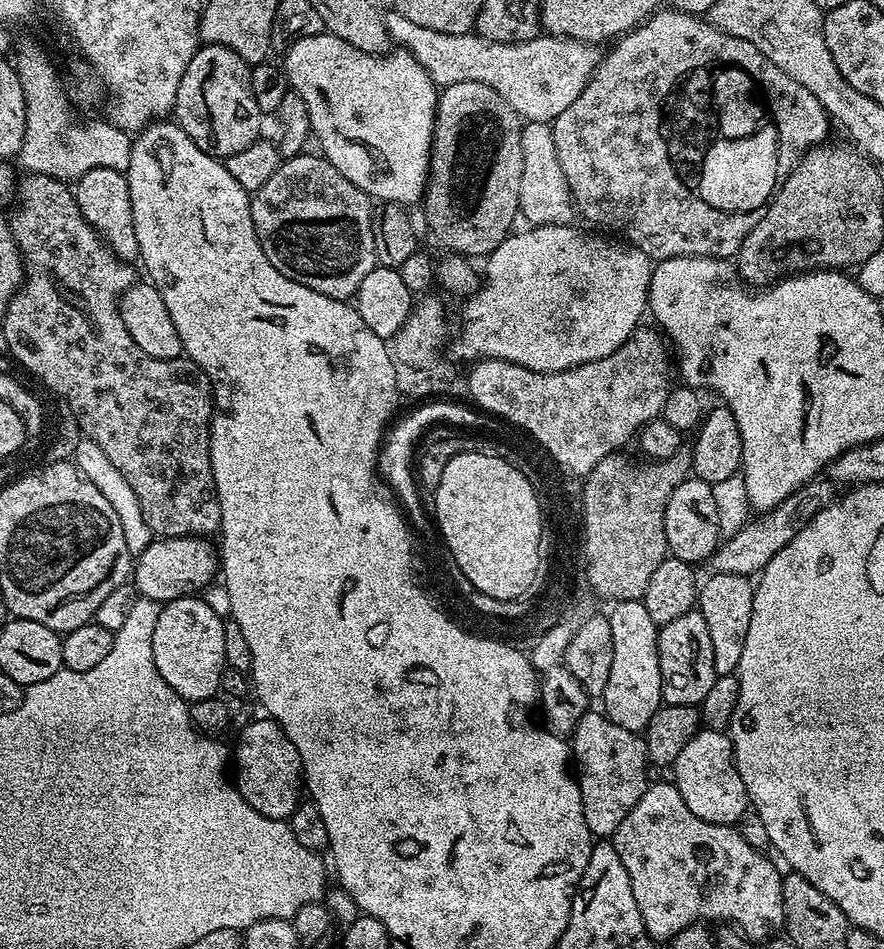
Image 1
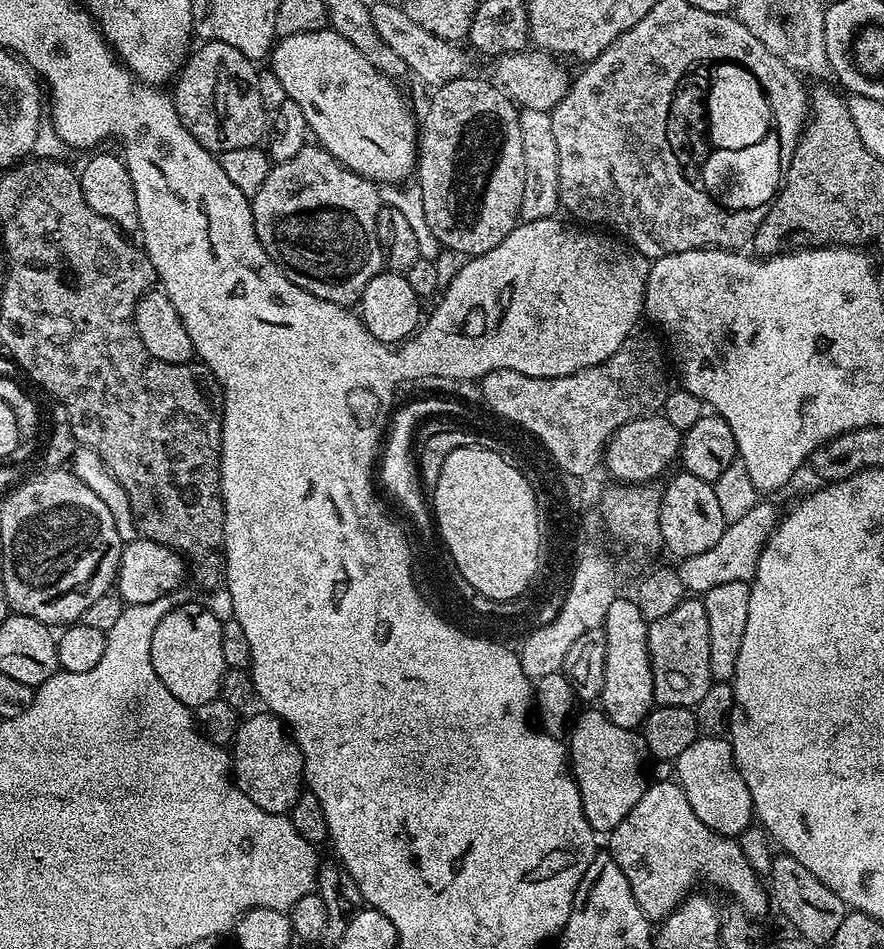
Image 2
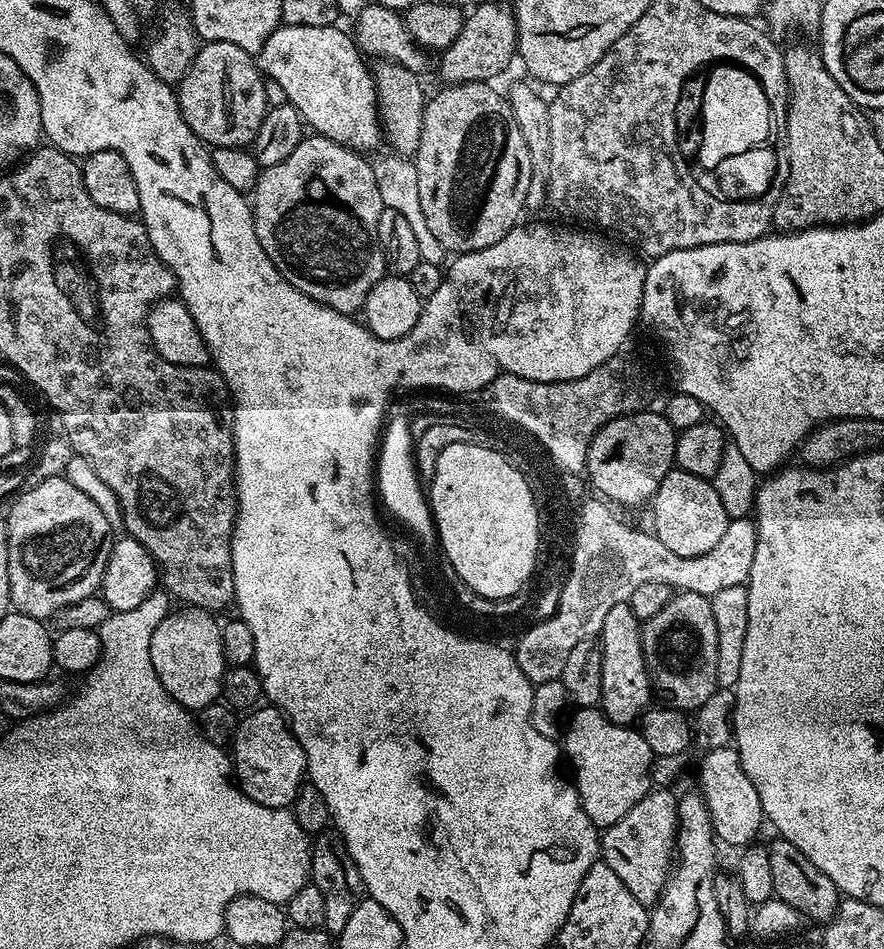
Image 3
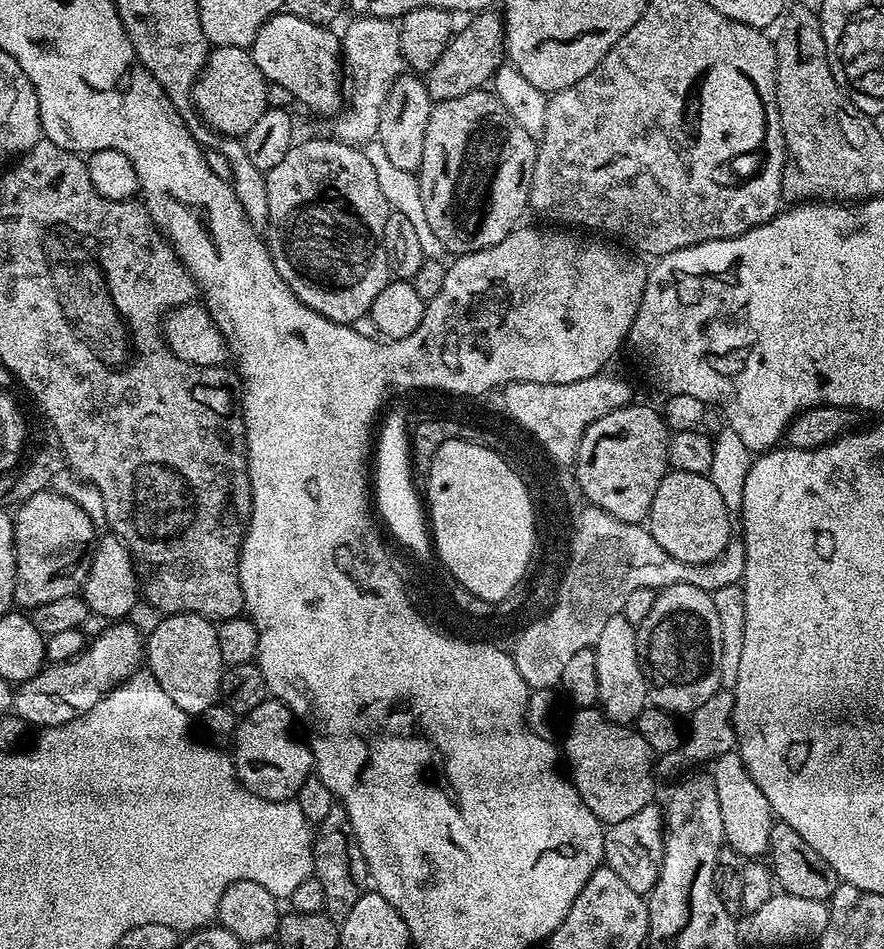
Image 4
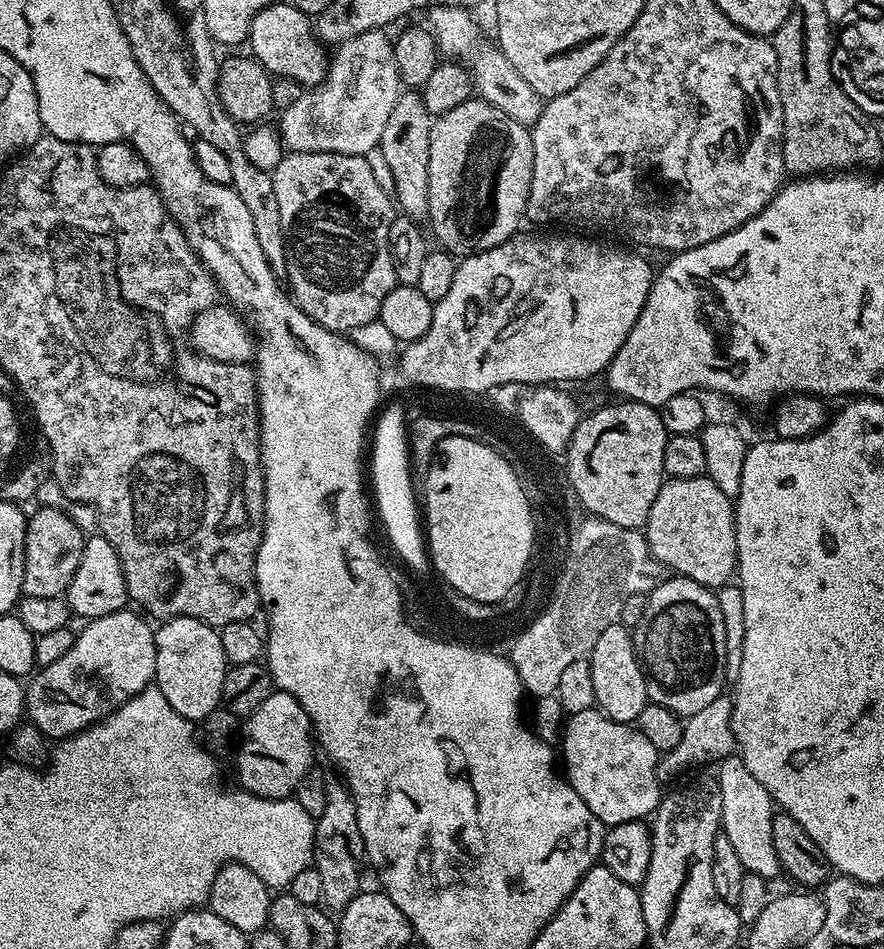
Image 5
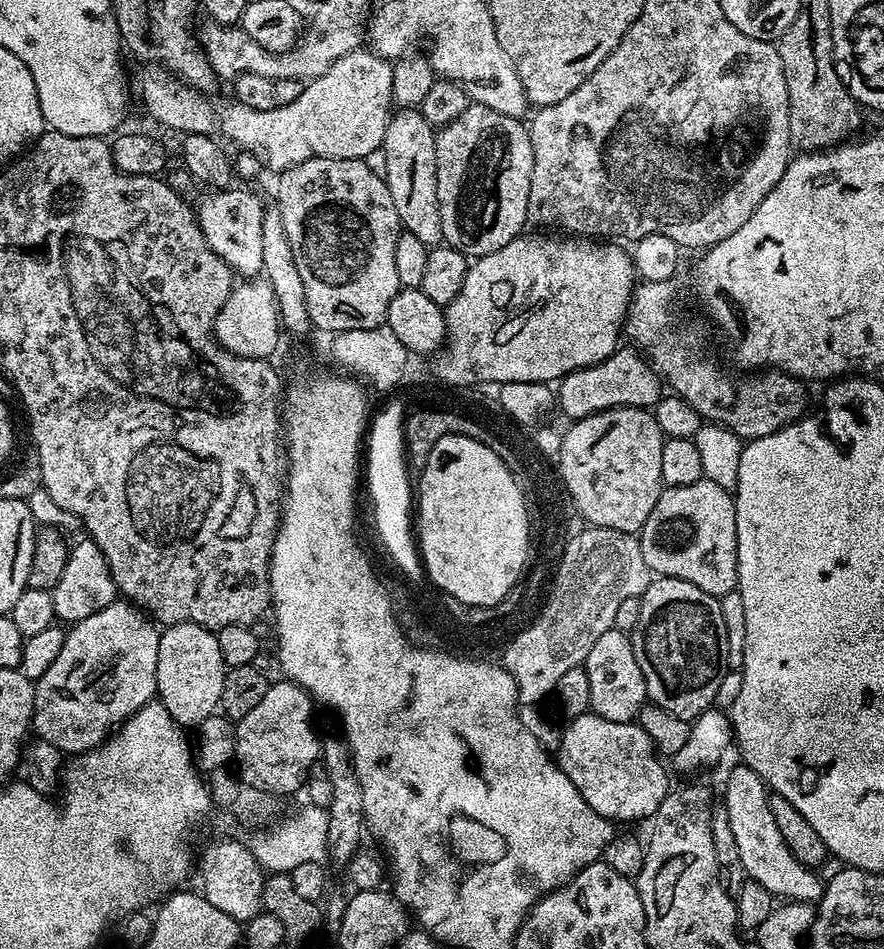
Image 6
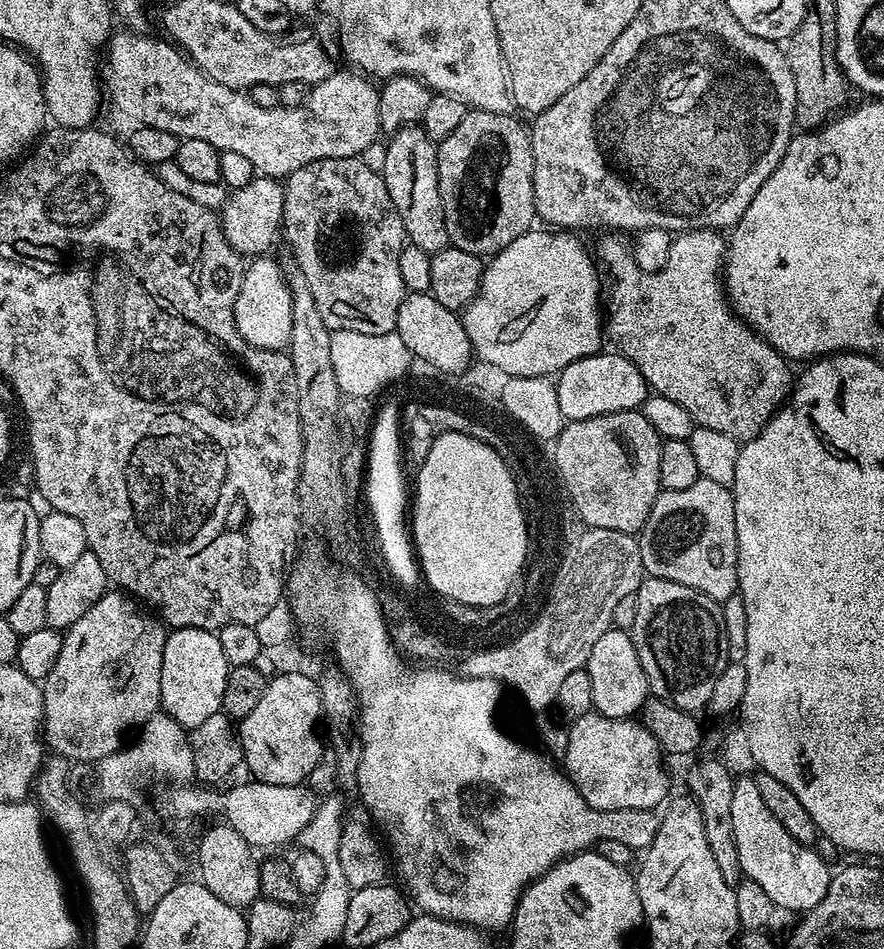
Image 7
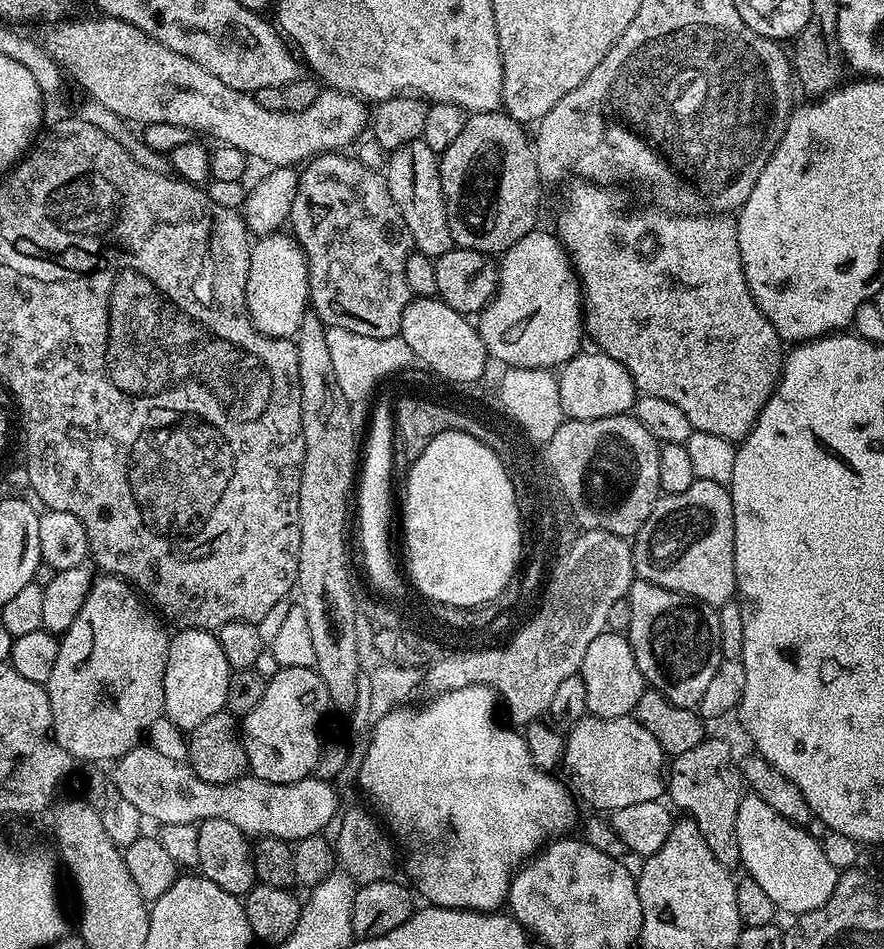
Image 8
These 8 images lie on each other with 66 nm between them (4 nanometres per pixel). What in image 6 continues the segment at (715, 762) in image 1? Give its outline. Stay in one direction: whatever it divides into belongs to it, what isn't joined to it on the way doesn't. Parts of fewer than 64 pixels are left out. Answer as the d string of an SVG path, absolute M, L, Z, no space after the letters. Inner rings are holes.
M740 762L737 765L737 768L728 772L722 807L730 818L730 830L738 845L745 877L757 880L774 898L783 898L785 901L819 901L824 895L824 884L815 876L817 873L811 867L796 860L782 840L781 831L770 810L770 792L764 780L758 778L758 774L754 774L754 770L750 770L747 764Z

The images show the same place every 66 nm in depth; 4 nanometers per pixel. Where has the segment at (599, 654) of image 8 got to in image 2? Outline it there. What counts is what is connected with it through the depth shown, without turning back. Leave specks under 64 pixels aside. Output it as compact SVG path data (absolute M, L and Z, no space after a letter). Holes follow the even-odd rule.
M618 598L610 602L610 610L606 610L606 618L602 625L606 634L606 682L602 682L602 694L598 704L615 724L633 730L643 725L644 719L654 707L654 678L648 653L648 626L649 621L644 619L642 610L632 598Z

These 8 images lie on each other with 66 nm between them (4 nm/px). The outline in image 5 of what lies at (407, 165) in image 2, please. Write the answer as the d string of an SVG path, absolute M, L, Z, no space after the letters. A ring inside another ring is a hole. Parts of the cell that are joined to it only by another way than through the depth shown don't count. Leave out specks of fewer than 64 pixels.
M277 2L274 6L266 6L266 10L257 14L248 31L247 43L252 44L251 55L273 77L285 76L299 84L315 86L323 82L324 77L328 74L330 56L329 53L324 53L325 45L316 38L313 21L305 12L298 10L290 2Z

